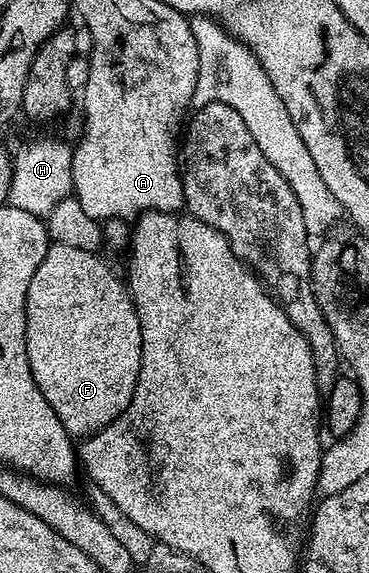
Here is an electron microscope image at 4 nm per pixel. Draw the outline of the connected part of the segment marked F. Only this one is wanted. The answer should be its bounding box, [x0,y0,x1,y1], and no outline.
[25,244,142,437]

